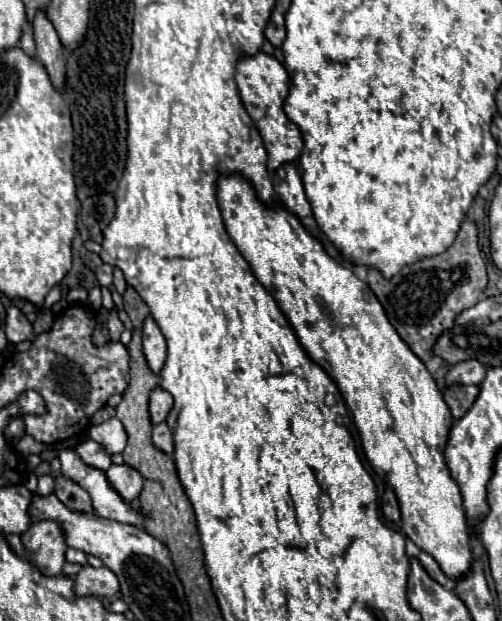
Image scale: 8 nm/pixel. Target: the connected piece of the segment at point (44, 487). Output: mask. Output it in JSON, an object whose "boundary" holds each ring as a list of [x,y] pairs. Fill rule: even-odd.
{"boundary":[[[44,475],[38,478],[37,494],[47,496],[53,492],[54,479],[51,475]]]}

